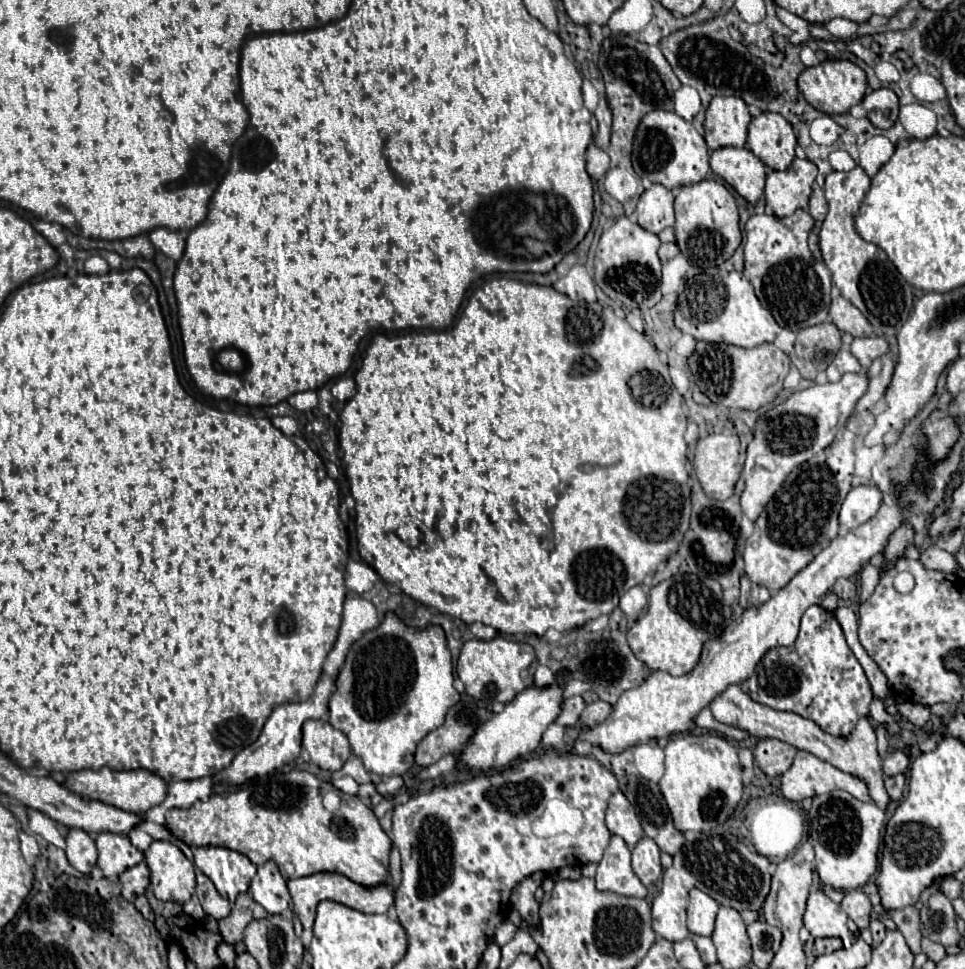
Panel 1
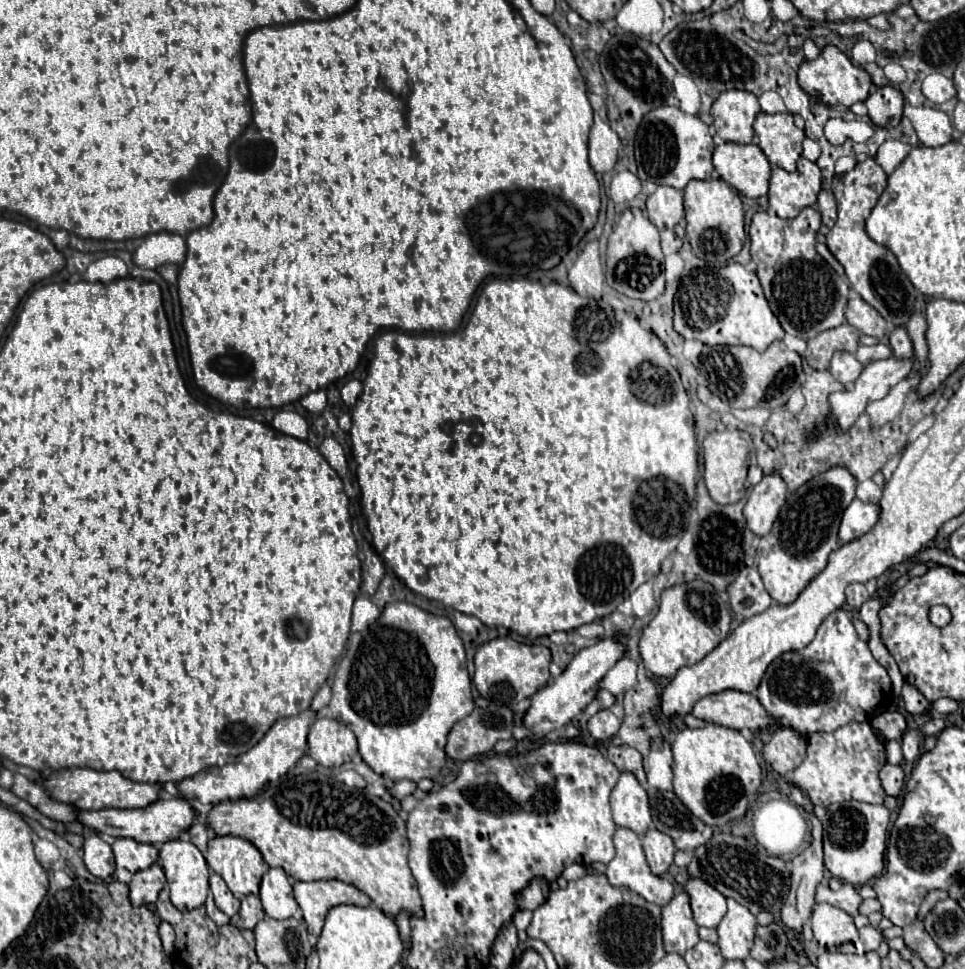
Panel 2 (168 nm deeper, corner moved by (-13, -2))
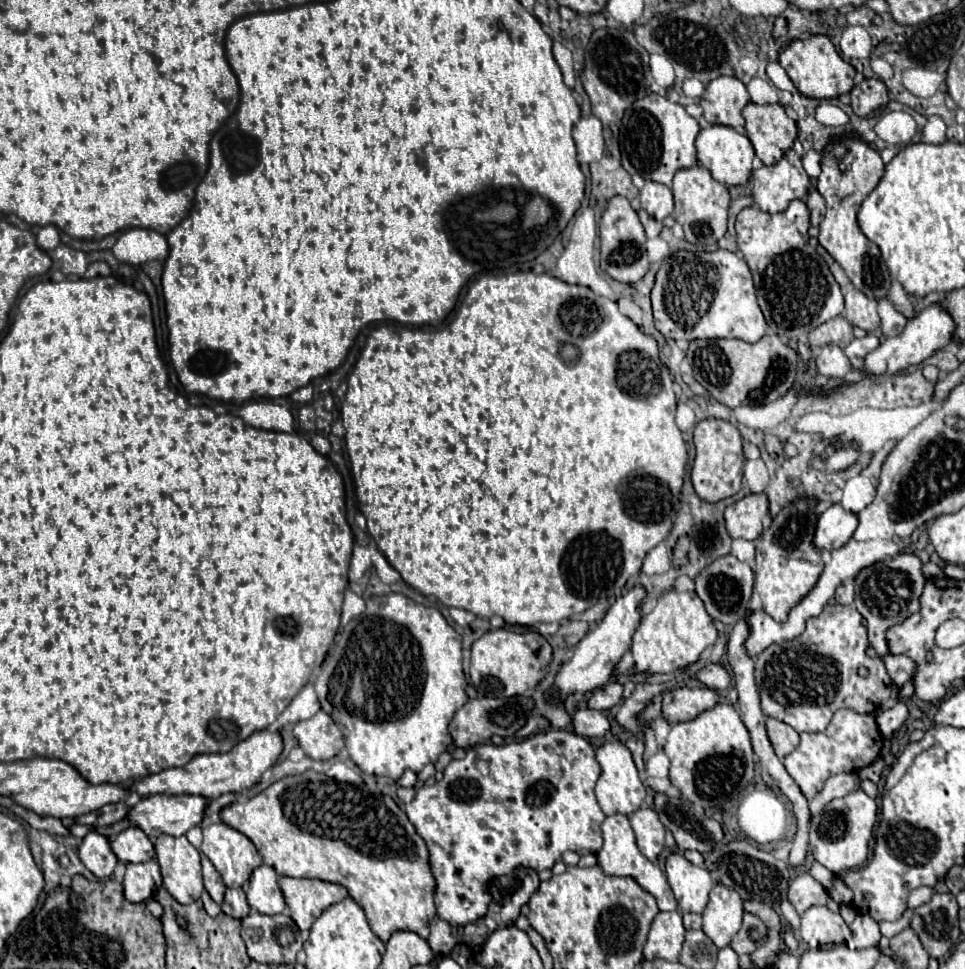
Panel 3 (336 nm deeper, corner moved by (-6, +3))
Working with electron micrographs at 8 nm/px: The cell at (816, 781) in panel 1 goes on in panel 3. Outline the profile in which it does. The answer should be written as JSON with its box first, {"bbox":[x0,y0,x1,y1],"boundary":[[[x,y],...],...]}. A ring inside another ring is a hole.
{"bbox":[784,709,882,801],"boundary":[[[838,709],[830,725],[822,733],[800,733],[800,745],[788,757],[784,767],[790,777],[800,785],[802,793],[812,801],[822,789],[826,779],[838,773],[850,773],[862,769],[878,759],[882,749],[882,735],[872,715],[860,715],[850,709]]]}

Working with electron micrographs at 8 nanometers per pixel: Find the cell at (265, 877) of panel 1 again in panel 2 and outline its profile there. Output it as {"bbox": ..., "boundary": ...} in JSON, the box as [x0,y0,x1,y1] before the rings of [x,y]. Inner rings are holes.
{"bbox":[261,868,299,920],"boundary":[[[269,868],[261,880],[261,902],[267,916],[275,920],[287,920],[295,916],[299,904],[295,902],[291,882],[283,868]]]}

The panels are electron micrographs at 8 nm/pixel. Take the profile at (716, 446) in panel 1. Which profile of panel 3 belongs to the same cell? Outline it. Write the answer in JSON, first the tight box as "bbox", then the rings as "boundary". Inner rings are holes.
{"bbox":[692,419,744,503],"boundary":[[[704,419],[694,429],[694,445],[696,445],[696,459],[692,465],[692,485],[698,497],[716,503],[738,493],[744,467],[742,435],[738,427],[722,419]]]}

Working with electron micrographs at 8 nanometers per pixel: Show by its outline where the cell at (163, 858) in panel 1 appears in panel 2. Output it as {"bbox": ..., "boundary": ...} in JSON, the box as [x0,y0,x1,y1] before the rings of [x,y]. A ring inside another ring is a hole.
{"bbox":[159,840,209,910],"boundary":[[[171,840],[165,842],[159,850],[159,858],[161,858],[161,866],[165,870],[169,888],[171,888],[171,902],[179,908],[179,910],[193,910],[205,904],[205,898],[209,894],[209,870],[203,854],[199,852],[199,848],[195,844],[191,844],[189,840]]]}

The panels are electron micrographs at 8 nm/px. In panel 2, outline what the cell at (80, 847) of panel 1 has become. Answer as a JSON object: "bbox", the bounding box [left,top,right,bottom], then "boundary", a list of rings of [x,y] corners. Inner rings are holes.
{"bbox":[83,834,115,878],"boundary":[[[91,834],[85,838],[83,846],[83,862],[87,870],[97,878],[111,878],[115,872],[115,860],[109,842],[105,842],[99,834]]]}

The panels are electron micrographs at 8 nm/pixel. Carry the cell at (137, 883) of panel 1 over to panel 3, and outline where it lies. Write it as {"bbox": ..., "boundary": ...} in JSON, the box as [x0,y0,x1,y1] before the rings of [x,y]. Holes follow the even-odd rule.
{"bbox":[124,859,162,903],"boundary":[[[150,859],[144,863],[128,863],[126,875],[124,875],[124,897],[132,903],[144,903],[148,901],[154,891],[162,885],[160,867],[158,861]]]}

